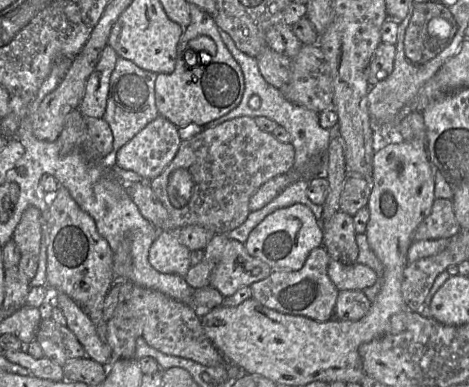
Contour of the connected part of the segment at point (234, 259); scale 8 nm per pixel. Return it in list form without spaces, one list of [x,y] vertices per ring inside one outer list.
[[[230,239],[219,263],[210,275],[210,285],[223,297],[229,297],[240,288],[267,278],[273,269],[260,259],[251,256],[244,244]]]

